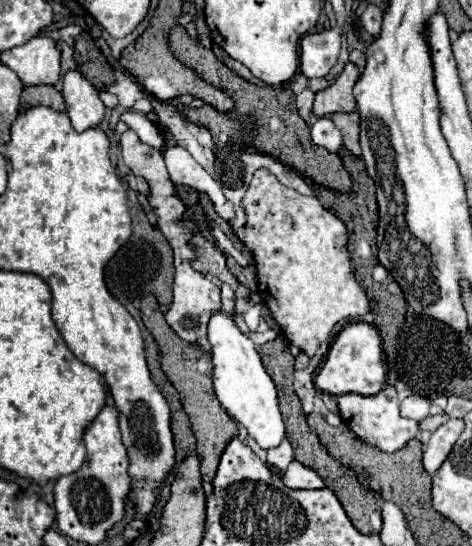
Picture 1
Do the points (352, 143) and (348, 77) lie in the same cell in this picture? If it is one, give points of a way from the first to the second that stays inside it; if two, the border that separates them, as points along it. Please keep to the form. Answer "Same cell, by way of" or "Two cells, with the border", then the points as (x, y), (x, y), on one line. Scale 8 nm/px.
Two cells, with the border (330, 117), (331, 114), (349, 113), (356, 109)

